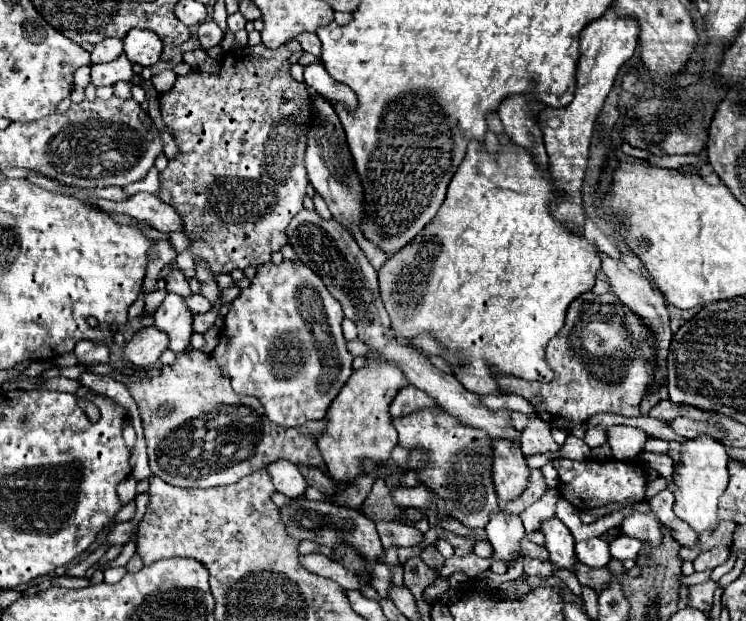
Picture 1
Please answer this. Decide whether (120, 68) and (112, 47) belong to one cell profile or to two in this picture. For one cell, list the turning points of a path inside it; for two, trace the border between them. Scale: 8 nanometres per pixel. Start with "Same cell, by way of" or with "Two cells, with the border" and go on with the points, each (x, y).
Two cells, with the border (91, 64), (108, 63), (109, 61), (114, 61), (117, 57), (119, 57), (119, 55), (124, 54)

